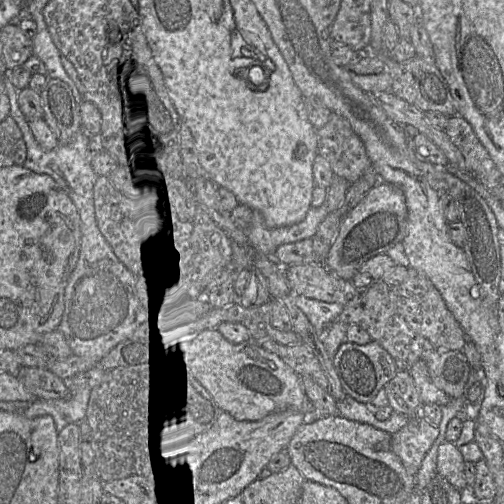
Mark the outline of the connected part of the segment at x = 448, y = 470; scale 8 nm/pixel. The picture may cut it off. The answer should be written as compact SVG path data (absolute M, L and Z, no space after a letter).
M444 441L439 446L437 472L461 492L468 492L469 488L464 478L464 463L462 453L454 443Z

